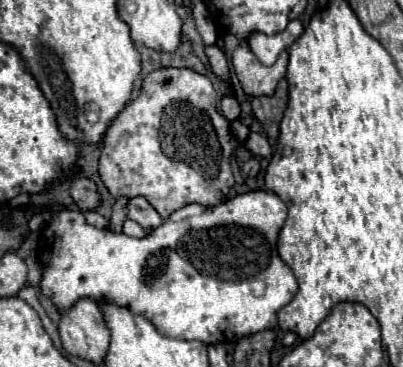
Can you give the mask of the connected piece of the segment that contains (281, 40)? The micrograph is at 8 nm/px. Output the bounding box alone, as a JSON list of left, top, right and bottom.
[247,20,303,66]

